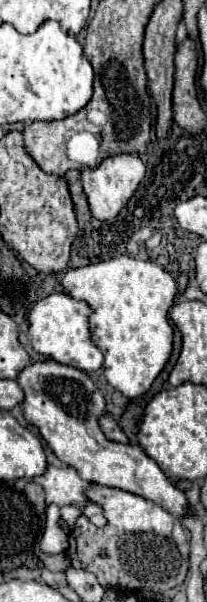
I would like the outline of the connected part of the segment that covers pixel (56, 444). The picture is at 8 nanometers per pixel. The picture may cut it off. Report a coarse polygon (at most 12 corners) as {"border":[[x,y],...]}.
{"border":[[25,367],[25,419],[81,479],[175,517],[185,491],[141,447],[105,439],[87,373]]}

